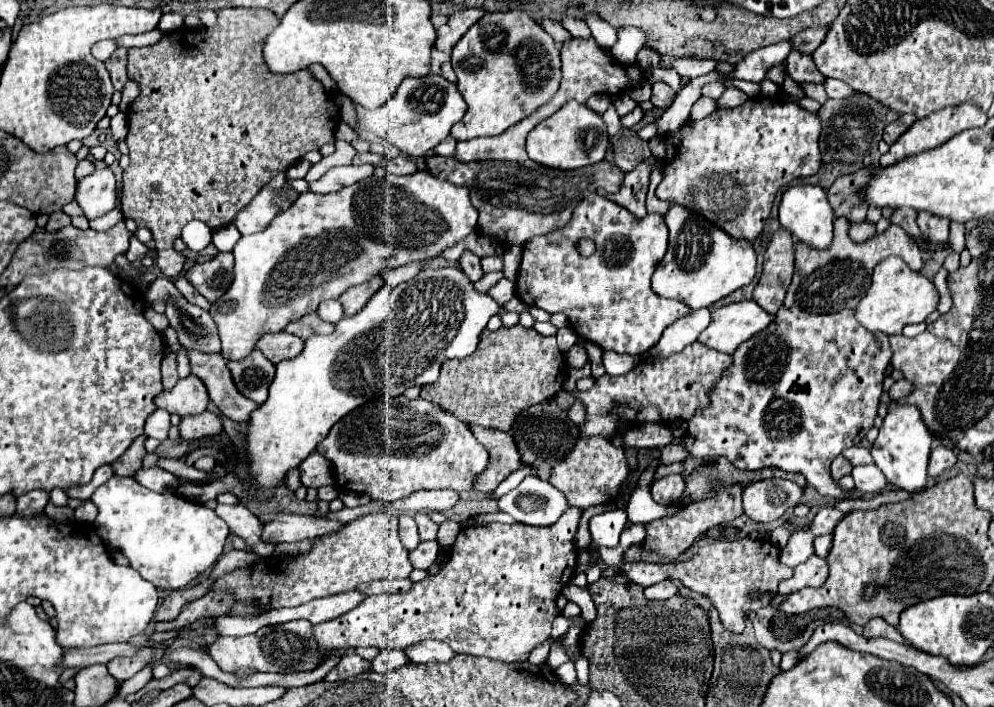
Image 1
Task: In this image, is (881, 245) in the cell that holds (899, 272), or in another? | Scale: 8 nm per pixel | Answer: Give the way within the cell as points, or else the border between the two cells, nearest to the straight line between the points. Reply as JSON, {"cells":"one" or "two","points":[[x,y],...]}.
{"cells":"two","points":[[856,309],[859,301],[865,297],[871,286],[874,268],[881,261],[892,256],[901,257],[913,271],[920,272]]}

